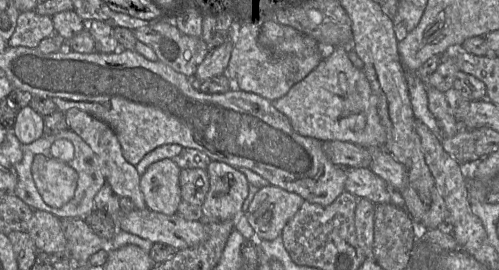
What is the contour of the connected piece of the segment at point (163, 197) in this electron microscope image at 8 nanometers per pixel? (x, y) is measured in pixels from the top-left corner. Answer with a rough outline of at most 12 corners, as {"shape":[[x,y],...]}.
{"shape":[[172,159],[140,176],[148,209],[172,215],[181,201],[181,169]]}

